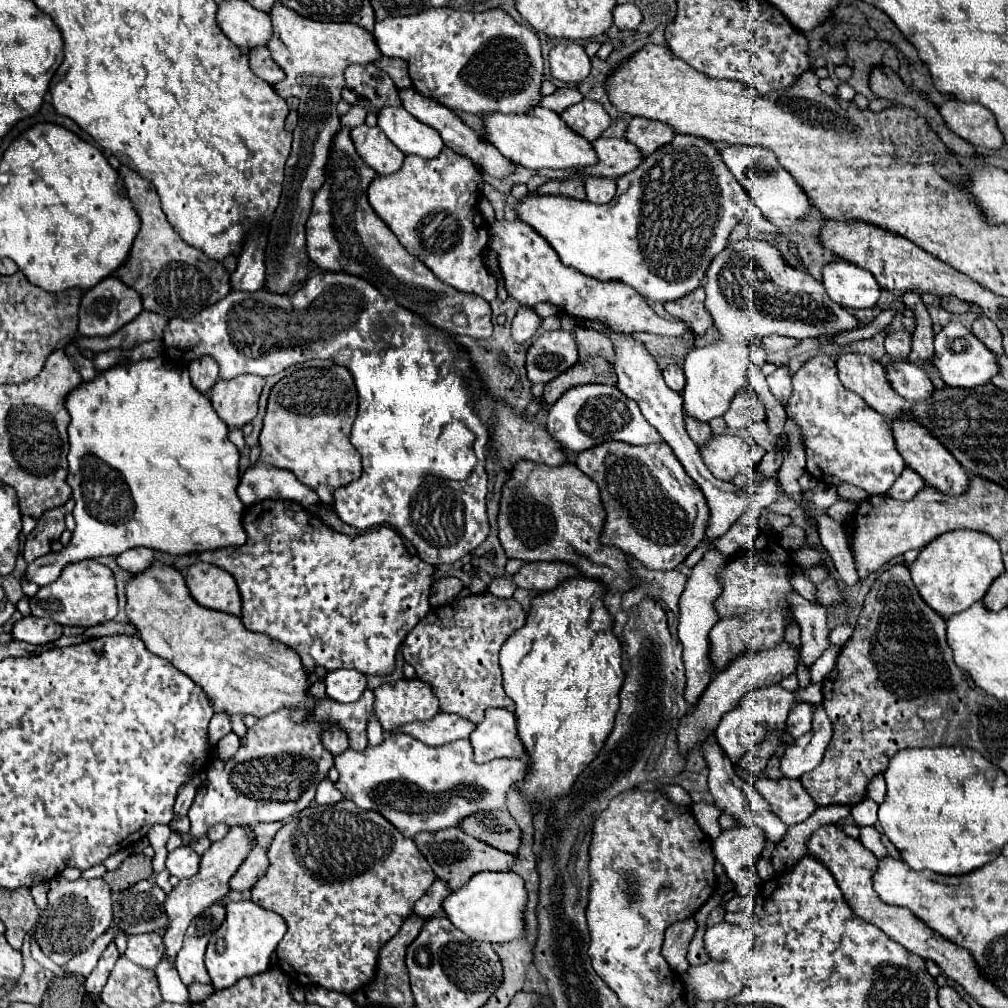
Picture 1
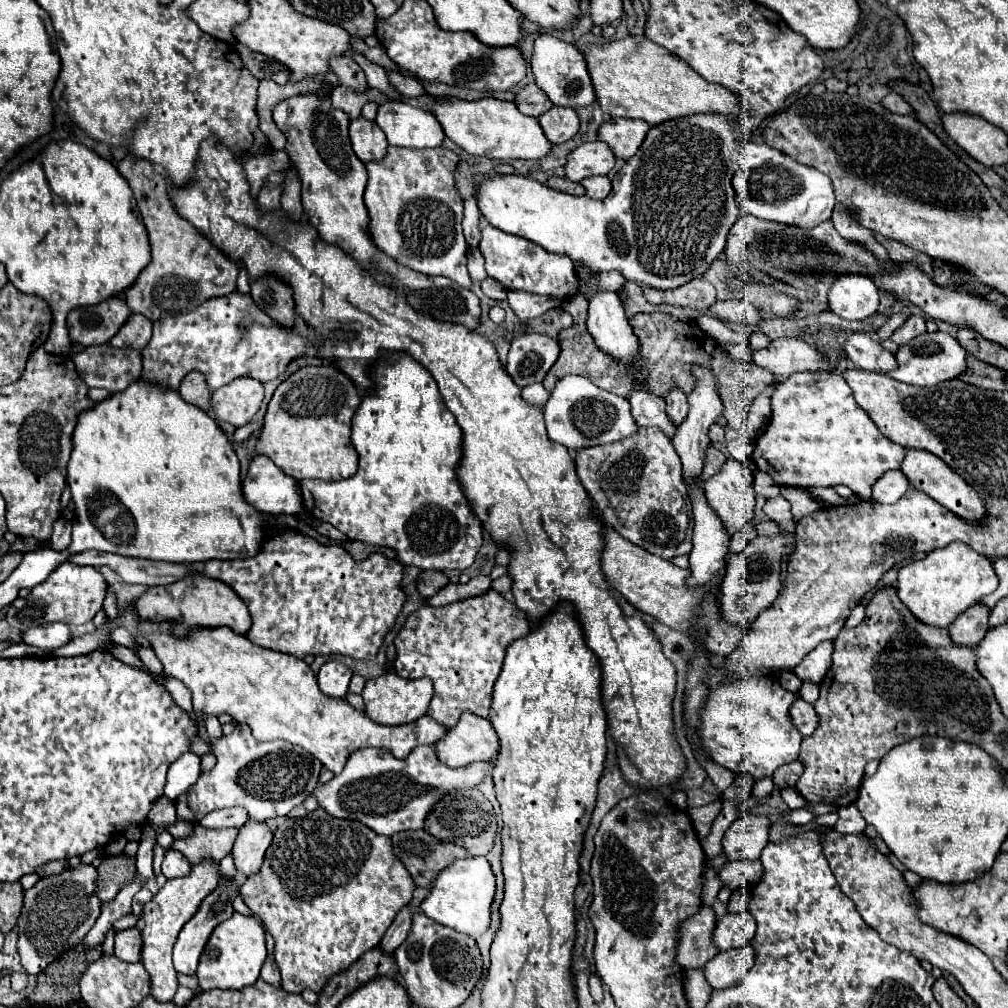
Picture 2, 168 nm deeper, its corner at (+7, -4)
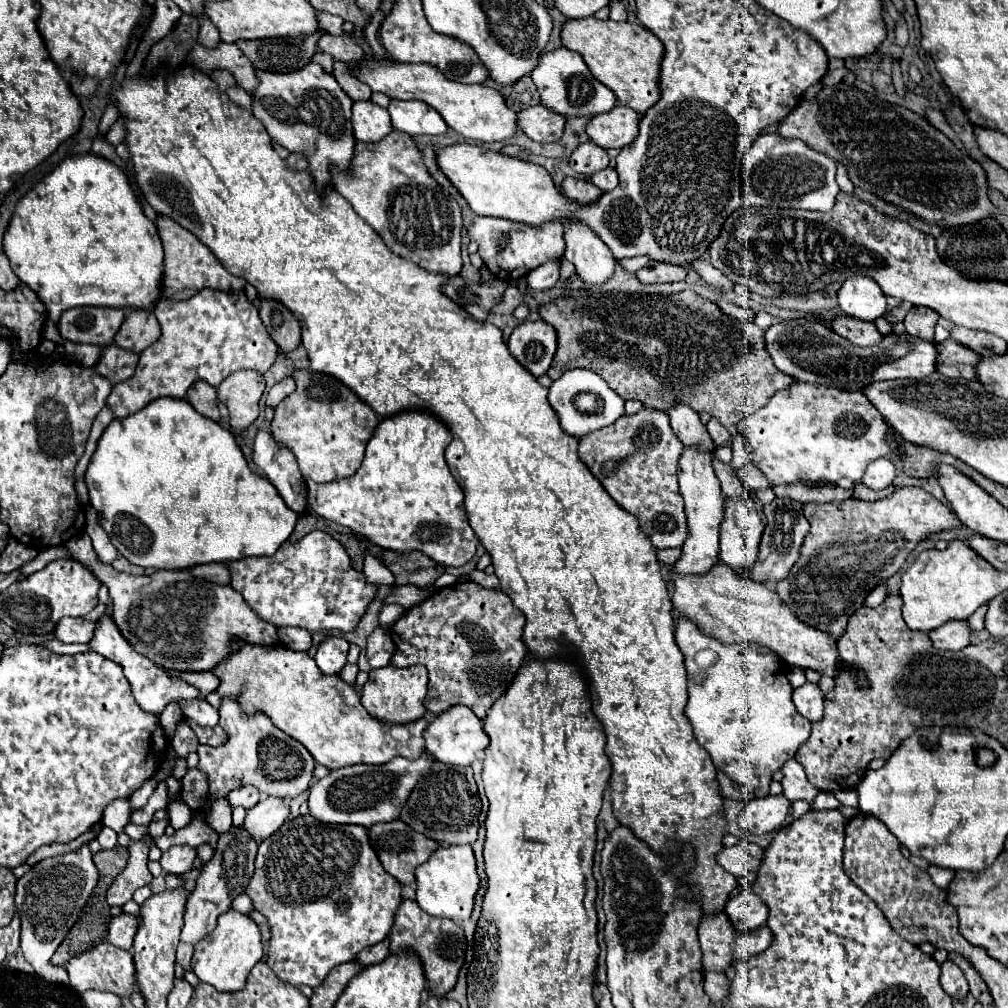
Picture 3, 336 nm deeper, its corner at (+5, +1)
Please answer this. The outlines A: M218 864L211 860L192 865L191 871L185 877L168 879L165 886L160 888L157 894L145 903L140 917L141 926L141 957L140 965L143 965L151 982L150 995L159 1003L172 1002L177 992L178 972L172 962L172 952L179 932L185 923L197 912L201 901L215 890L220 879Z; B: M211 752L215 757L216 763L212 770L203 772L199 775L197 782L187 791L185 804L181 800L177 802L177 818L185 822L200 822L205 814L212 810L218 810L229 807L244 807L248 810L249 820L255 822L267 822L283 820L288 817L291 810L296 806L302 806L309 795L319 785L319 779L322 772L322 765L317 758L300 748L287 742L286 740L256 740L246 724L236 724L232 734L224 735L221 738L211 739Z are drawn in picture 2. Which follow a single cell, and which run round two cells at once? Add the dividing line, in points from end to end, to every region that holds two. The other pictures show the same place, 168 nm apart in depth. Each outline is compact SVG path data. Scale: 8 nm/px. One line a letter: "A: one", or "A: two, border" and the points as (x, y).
A: one
B: one

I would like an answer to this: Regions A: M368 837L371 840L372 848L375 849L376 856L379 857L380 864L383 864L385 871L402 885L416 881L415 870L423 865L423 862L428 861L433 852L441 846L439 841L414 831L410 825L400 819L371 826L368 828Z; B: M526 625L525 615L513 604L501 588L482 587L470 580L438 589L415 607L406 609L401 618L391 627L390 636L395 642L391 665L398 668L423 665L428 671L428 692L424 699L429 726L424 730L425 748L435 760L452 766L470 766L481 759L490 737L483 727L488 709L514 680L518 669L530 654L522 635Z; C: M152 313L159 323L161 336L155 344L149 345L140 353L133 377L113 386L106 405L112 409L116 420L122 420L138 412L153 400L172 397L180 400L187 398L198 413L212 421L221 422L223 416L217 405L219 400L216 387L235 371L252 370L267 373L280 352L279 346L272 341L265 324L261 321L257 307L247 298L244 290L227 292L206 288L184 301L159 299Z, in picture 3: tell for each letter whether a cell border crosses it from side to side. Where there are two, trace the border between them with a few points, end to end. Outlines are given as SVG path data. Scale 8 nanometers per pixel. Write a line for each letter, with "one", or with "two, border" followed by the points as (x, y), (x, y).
A: one
B: two, border (430, 717), (443, 712), (455, 704), (464, 704), (482, 720)
C: two, border (215, 388), (204, 380), (197, 379), (186, 390), (186, 397)

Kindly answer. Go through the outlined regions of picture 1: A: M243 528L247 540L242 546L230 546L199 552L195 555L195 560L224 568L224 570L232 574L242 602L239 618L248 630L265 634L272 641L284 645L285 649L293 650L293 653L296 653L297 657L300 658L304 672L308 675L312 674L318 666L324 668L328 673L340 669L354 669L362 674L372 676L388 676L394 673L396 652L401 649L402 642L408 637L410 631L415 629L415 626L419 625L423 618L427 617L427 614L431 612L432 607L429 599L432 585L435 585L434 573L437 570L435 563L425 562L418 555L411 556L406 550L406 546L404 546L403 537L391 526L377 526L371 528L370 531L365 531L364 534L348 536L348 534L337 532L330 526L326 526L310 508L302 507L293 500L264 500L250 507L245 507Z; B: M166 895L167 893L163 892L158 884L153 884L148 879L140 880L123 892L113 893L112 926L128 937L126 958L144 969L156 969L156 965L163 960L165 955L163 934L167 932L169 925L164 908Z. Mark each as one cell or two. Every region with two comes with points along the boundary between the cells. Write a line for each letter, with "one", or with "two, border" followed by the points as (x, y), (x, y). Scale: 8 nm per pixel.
A: one
B: two, border (162, 935), (152, 931), (128, 937)

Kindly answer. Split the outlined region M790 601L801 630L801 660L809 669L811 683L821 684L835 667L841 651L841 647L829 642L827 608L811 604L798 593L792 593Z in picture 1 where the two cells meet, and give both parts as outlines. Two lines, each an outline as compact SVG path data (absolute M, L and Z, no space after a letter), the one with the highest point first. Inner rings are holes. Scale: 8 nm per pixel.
M798 593L790 595L794 617L801 630L801 660L809 669L822 652L831 644L827 628L827 608L813 605Z
M830 644L821 657L814 661L814 664L810 666L810 681L814 684L821 684L824 678L833 670L836 662L838 661L838 655L840 655L841 647Z

